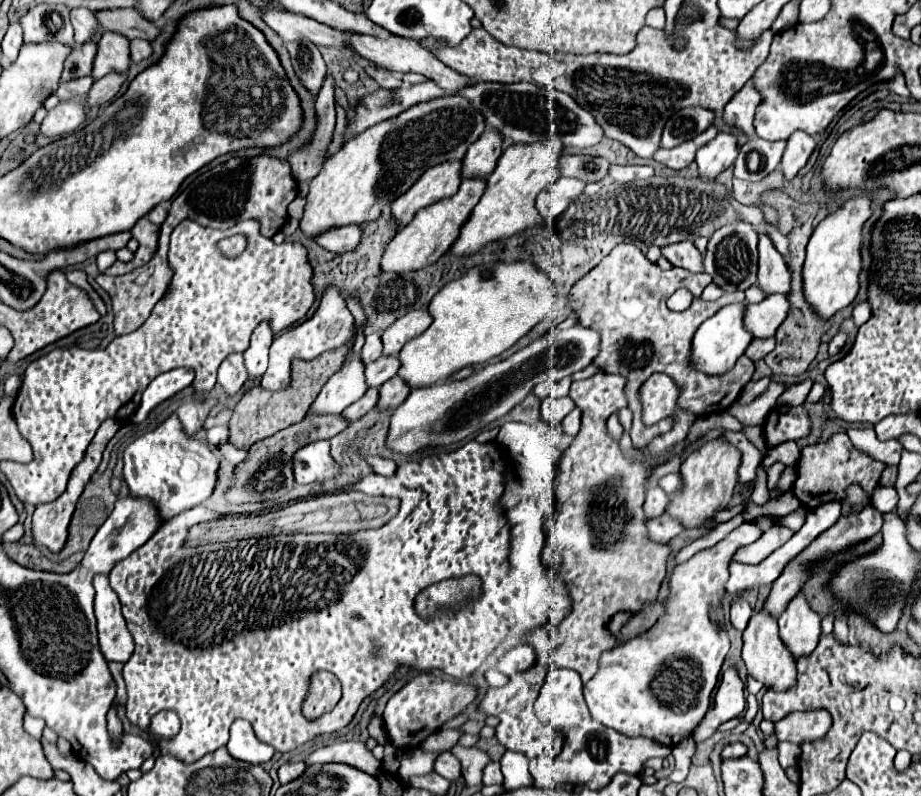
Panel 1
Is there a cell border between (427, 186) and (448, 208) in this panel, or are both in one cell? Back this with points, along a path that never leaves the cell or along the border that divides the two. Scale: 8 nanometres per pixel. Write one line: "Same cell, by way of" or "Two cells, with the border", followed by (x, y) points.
Two cells, with the border (399, 228), (403, 228), (411, 223), (413, 217), (421, 209), (439, 203), (443, 199), (453, 197), (459, 190), (462, 180)

